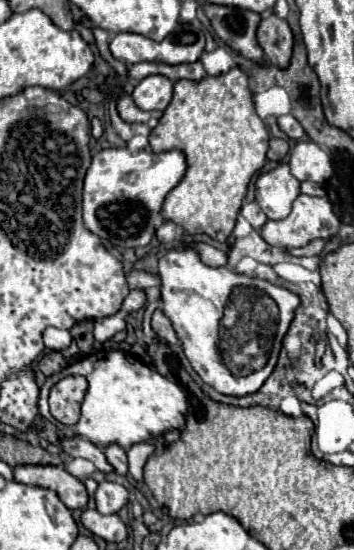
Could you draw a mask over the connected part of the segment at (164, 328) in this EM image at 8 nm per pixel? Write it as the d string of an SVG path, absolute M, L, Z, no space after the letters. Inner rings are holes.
M156 309L154 315L152 315L152 329L154 329L162 339L166 339L168 343L178 343L178 337L176 337L176 331L174 331L172 323L168 321L168 317L166 317L160 309Z

